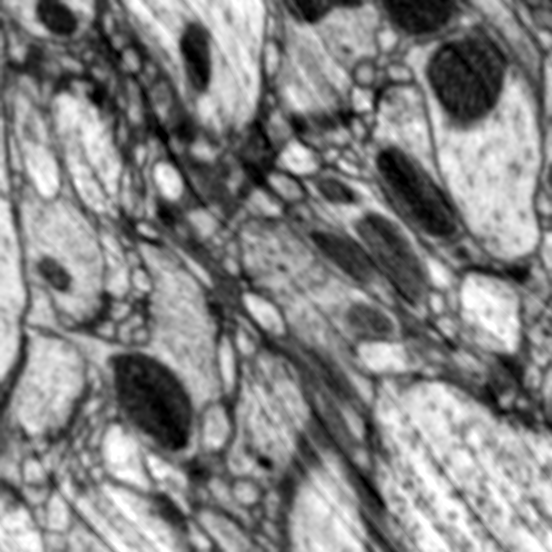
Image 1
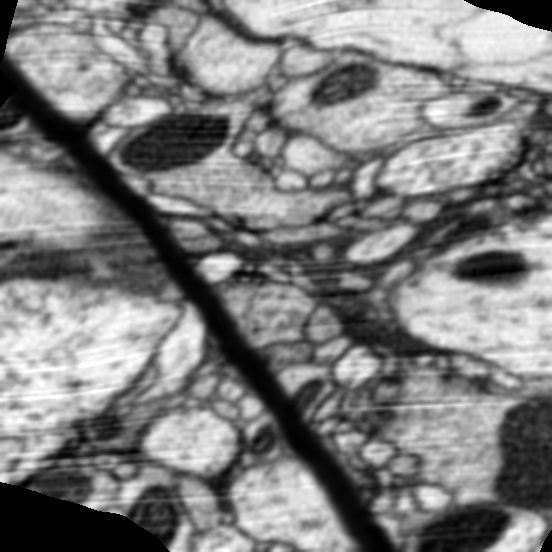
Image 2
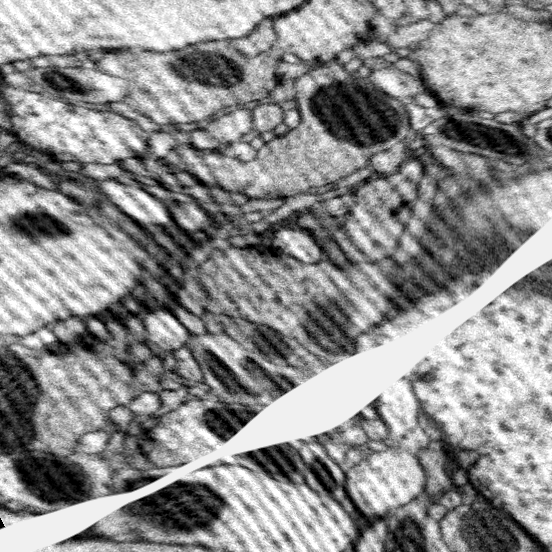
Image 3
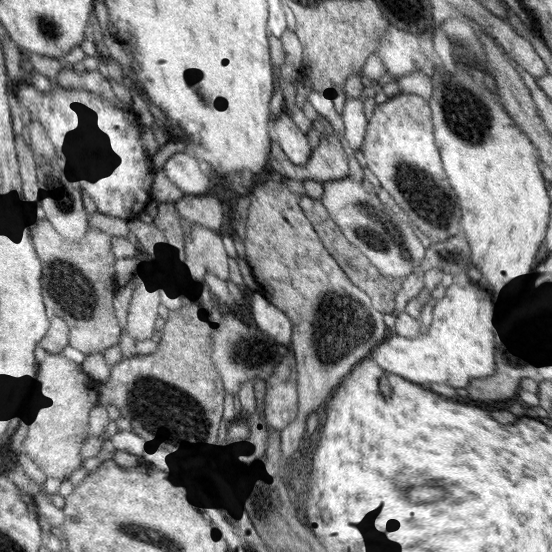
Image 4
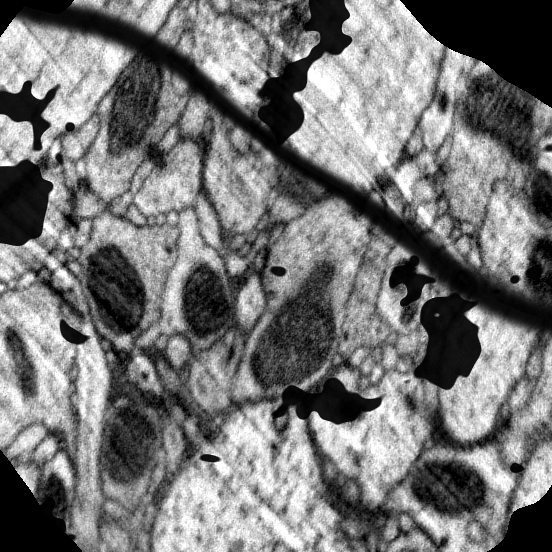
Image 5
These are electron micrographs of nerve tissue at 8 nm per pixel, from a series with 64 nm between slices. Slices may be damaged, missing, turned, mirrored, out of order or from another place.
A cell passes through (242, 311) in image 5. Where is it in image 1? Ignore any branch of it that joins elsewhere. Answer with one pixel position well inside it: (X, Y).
(265, 316)

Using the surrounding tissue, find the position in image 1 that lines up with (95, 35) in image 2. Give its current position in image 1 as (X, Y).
(59, 525)

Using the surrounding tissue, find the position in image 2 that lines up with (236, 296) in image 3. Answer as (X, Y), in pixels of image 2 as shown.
(278, 327)

